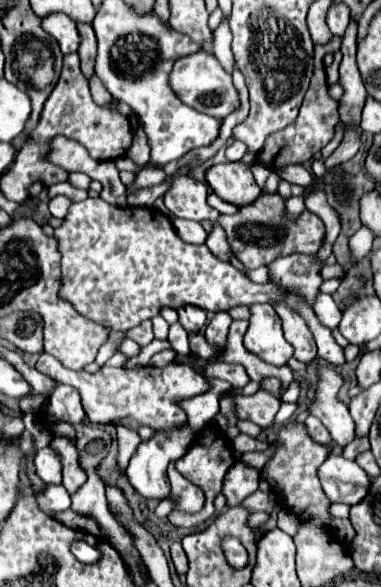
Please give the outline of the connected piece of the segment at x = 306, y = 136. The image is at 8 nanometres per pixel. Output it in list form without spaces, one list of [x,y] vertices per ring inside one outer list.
[[[334,36],[334,40],[326,46],[316,46],[314,50],[314,76],[310,82],[310,88],[306,92],[304,104],[300,106],[300,114],[296,122],[286,126],[286,130],[280,130],[278,134],[272,134],[266,144],[256,155],[256,162],[270,166],[270,168],[280,168],[284,164],[304,164],[312,160],[316,152],[320,152],[334,136],[334,126],[338,122],[338,102],[330,98],[328,94],[328,84],[326,84],[326,72],[324,72],[324,56],[328,52],[340,50],[342,38]]]

